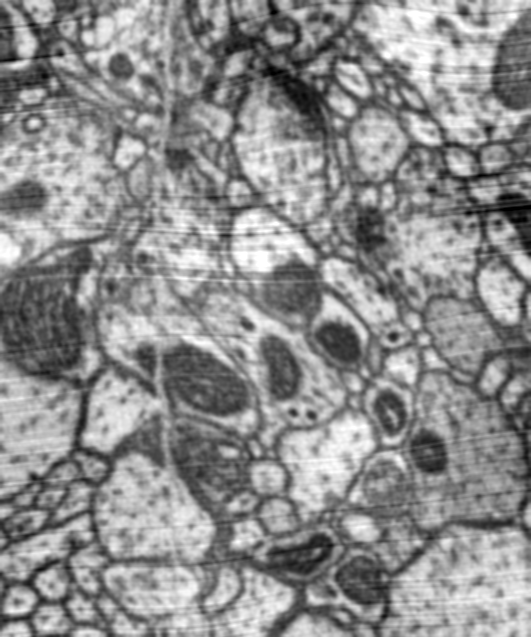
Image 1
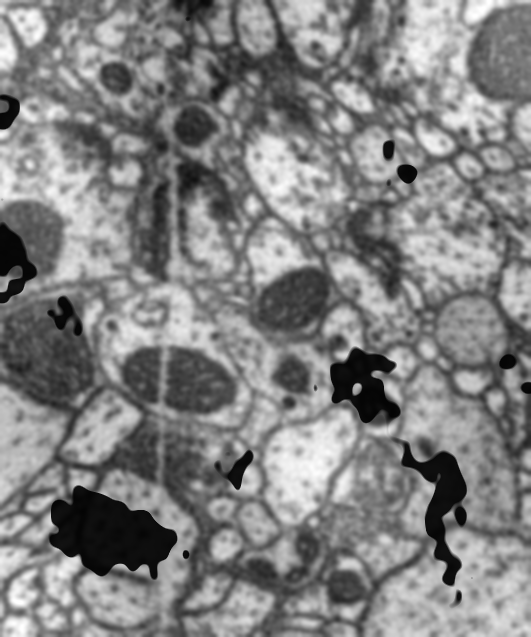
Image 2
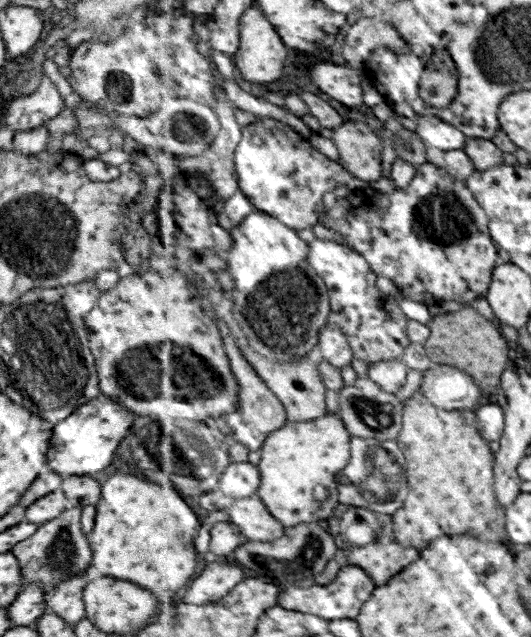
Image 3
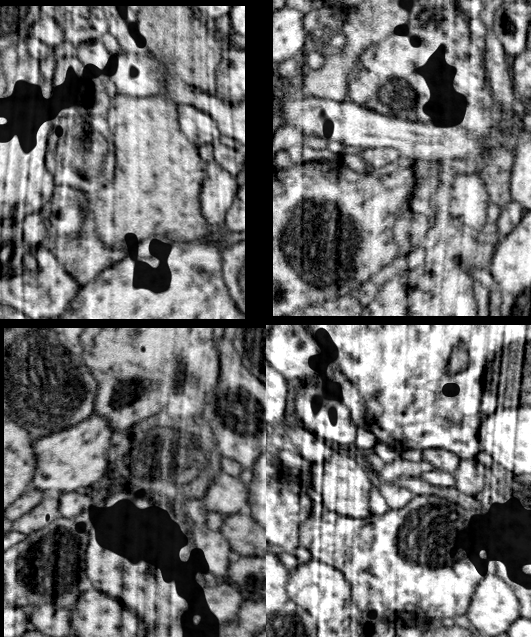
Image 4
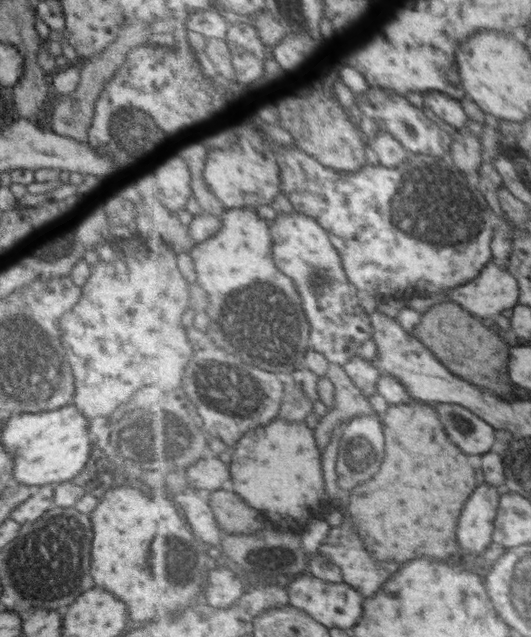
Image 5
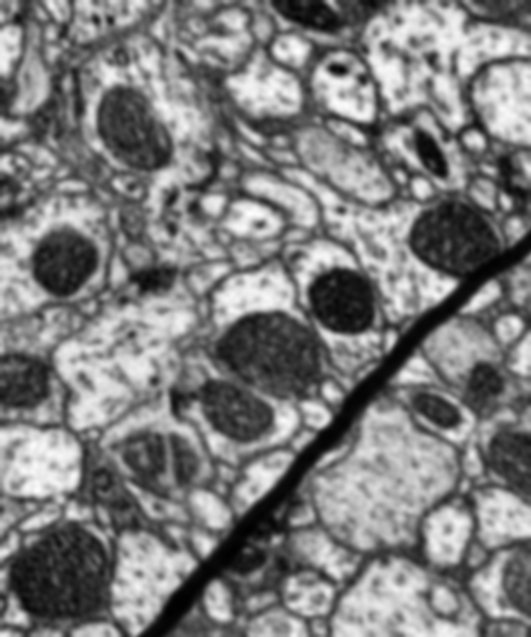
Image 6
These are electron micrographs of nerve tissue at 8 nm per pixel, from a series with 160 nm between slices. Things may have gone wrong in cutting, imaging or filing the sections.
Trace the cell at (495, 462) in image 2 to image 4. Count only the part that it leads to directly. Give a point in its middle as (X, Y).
(162, 165)

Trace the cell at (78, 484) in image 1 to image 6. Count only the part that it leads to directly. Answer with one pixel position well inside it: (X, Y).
(59, 577)

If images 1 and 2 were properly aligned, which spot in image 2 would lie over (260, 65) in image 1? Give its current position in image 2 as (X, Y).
(267, 76)

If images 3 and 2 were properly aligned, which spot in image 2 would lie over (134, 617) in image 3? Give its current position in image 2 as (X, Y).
(125, 621)

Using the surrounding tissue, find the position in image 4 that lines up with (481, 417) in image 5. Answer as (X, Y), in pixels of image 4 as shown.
(202, 117)

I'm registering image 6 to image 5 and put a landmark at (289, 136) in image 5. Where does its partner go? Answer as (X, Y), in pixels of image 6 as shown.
(333, 176)

